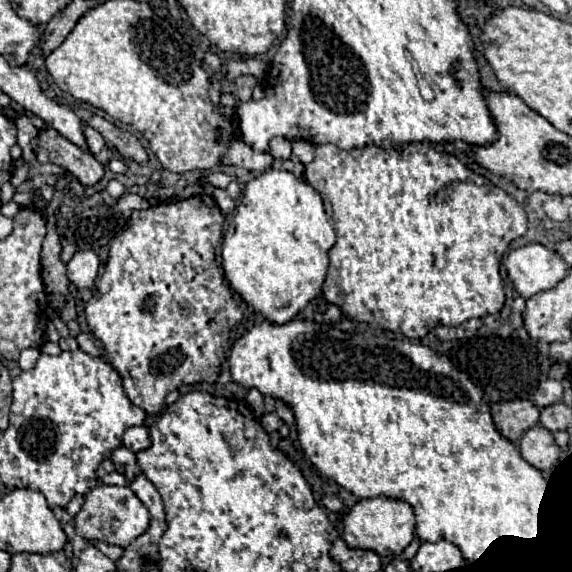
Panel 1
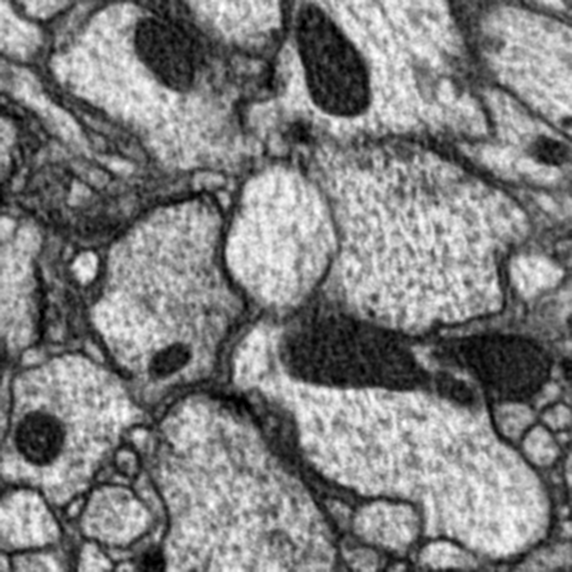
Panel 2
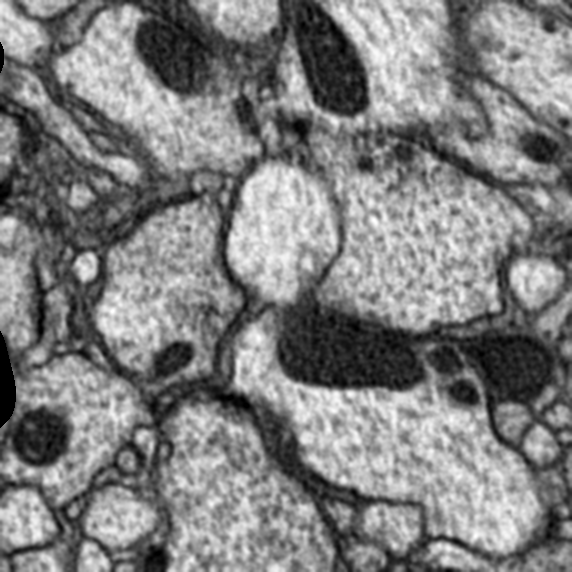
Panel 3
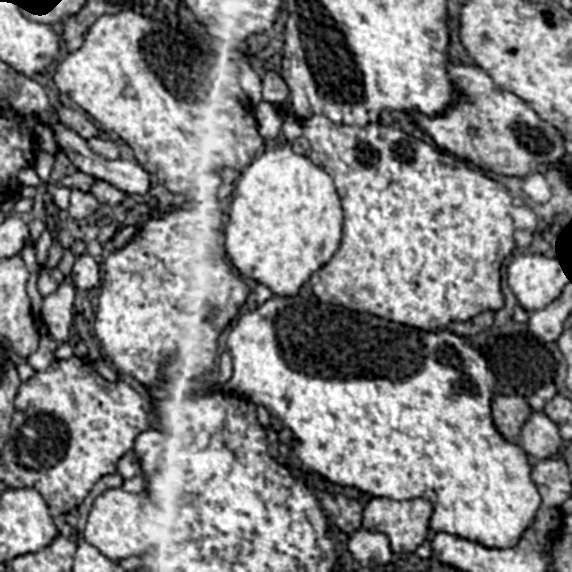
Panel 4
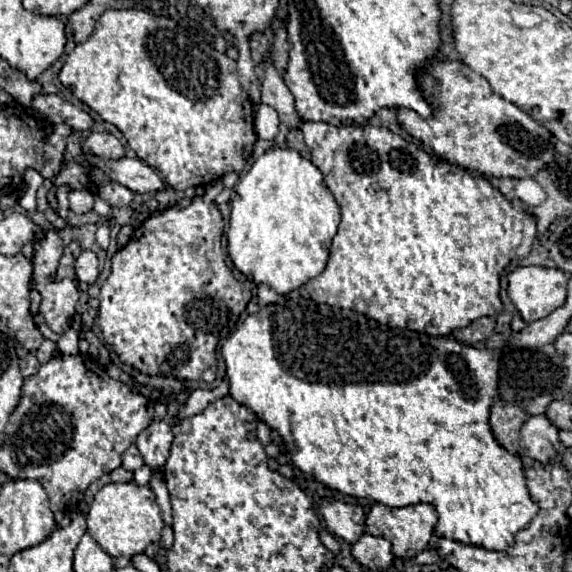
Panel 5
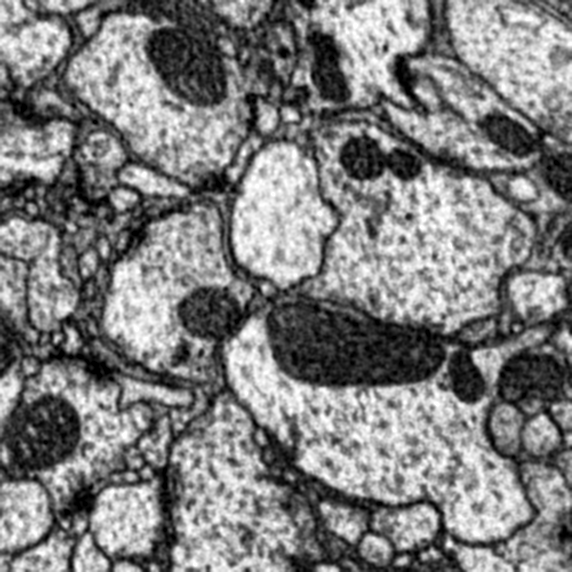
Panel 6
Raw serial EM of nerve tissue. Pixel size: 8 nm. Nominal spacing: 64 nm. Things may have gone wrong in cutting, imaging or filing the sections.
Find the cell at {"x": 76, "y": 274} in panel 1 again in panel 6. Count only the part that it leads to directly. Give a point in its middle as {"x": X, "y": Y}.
{"x": 88, "y": 263}

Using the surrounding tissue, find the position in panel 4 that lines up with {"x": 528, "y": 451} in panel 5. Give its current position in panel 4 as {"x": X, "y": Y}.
{"x": 529, "y": 445}

